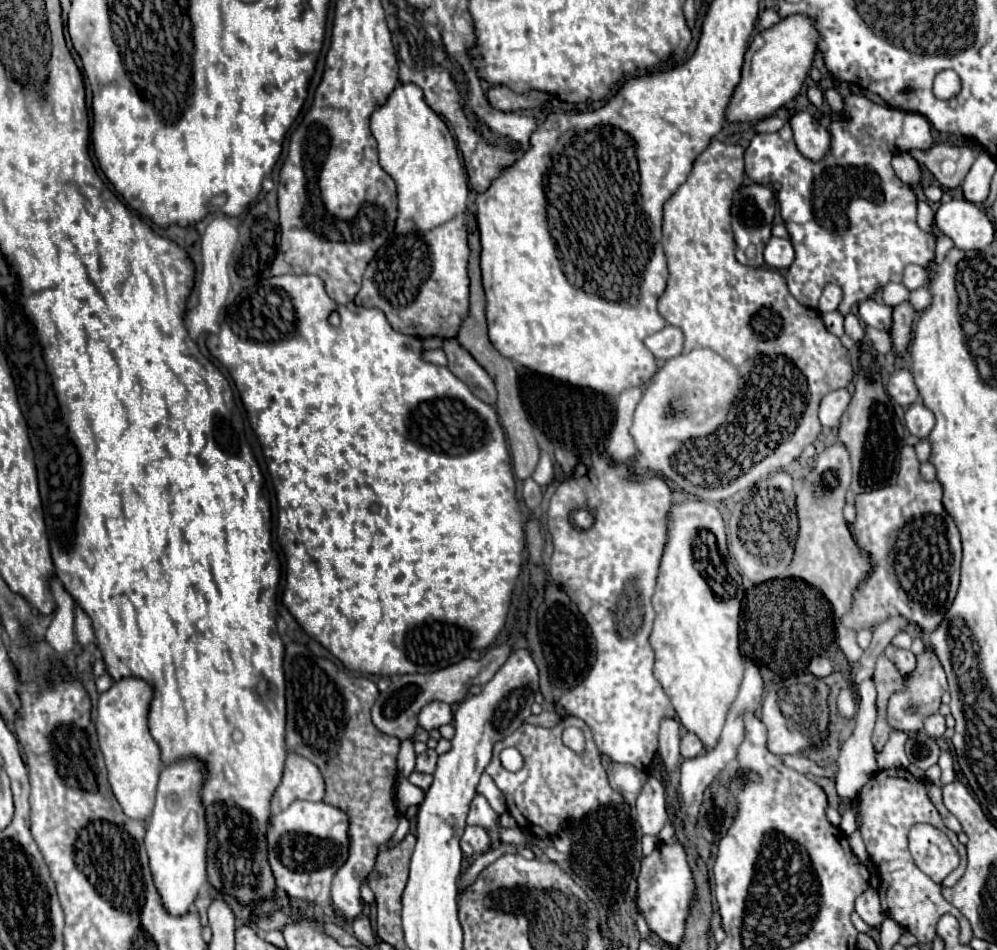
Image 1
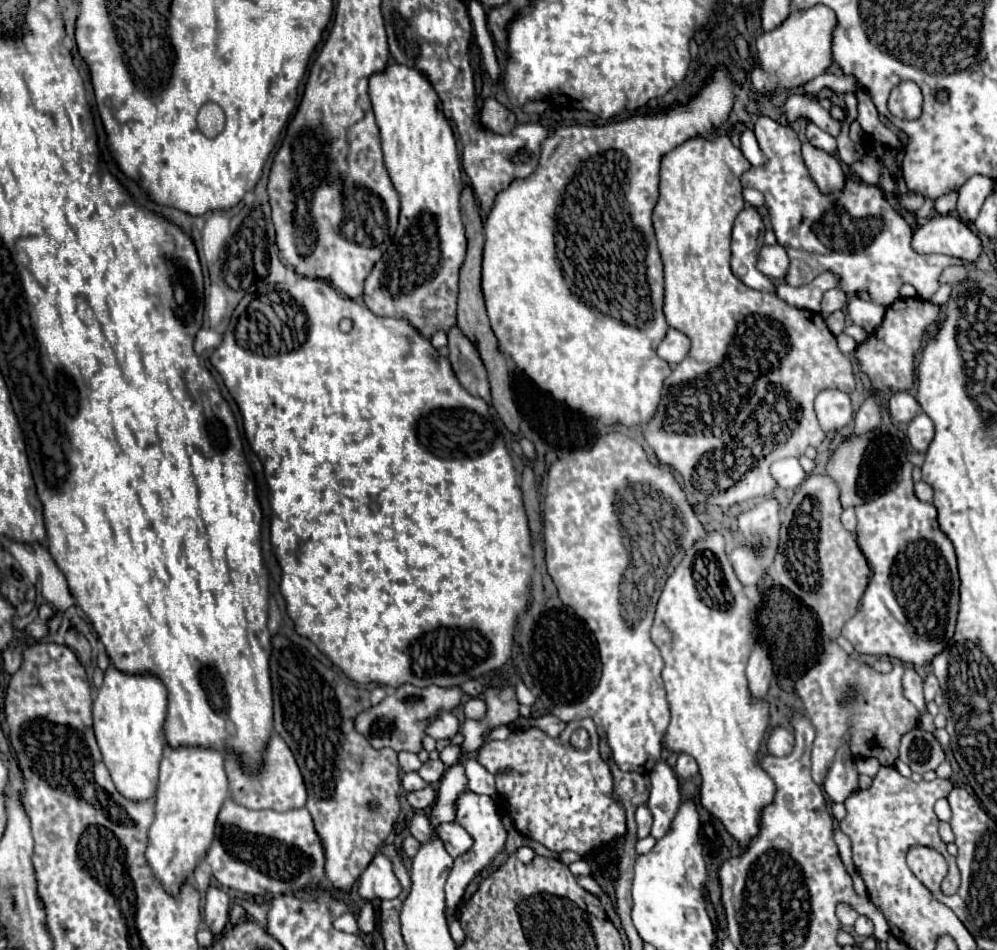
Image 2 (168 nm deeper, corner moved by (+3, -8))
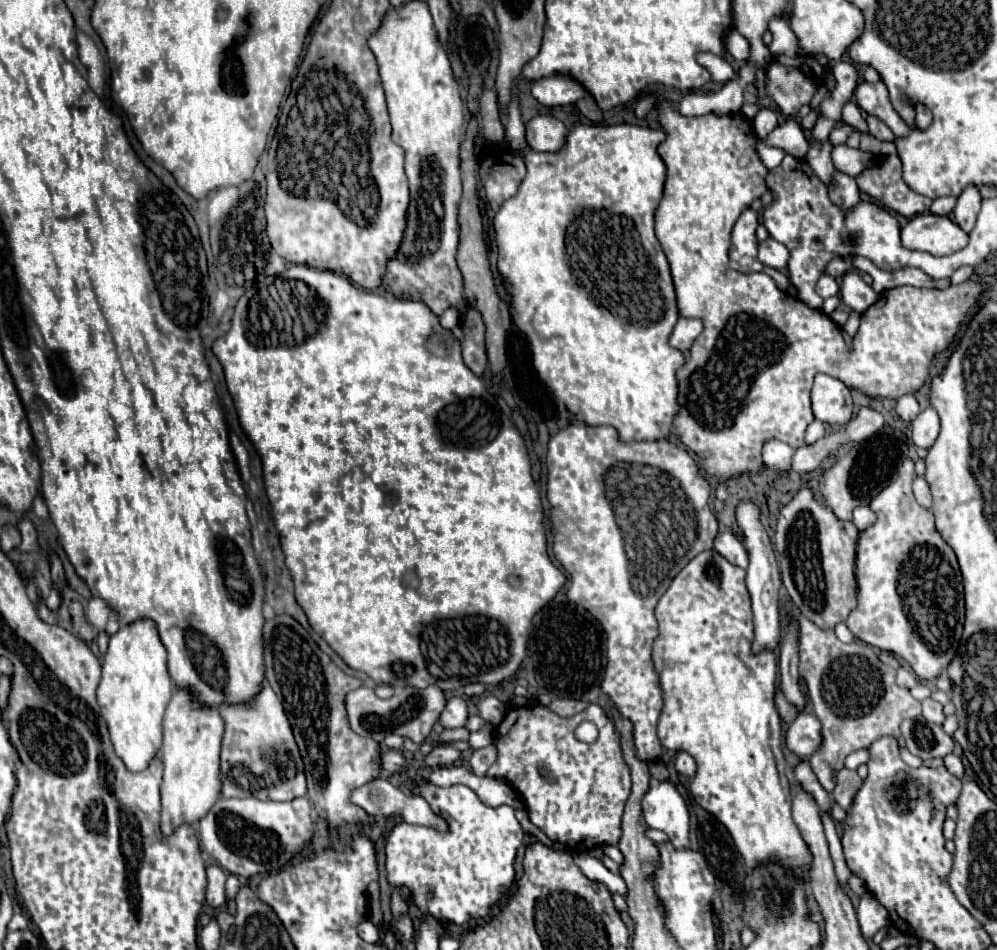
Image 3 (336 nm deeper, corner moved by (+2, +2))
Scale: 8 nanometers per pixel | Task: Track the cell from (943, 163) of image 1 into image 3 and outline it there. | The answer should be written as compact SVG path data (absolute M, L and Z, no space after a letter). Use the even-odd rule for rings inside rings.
M938 197L938 199L934 199L934 203L930 205L930 213L950 215L950 213L954 211L954 205L956 205L956 199L954 199L954 197Z

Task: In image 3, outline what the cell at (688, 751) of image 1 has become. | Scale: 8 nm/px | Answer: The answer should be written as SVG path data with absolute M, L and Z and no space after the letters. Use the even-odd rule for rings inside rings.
M678 753L678 757L676 757L676 771L680 775L694 777L696 775L696 761L688 753Z

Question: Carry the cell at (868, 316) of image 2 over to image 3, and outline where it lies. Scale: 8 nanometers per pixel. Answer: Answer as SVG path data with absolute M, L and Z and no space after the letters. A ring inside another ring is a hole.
M844 273L842 285L840 285L840 297L842 301L856 313L864 313L876 299L878 295L872 291L870 285L866 285L858 273Z

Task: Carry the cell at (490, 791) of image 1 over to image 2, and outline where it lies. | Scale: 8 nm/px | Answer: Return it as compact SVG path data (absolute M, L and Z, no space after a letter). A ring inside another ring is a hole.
M469 759L465 763L465 773L469 779L469 791L489 795L491 799L499 801L499 795L495 791L495 775L491 775L485 767L477 763L477 759Z

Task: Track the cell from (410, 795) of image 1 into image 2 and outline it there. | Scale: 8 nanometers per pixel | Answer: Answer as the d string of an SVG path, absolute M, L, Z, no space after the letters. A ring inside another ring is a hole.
M425 787L421 791L411 791L407 793L407 803L415 809L415 811L421 811L421 809L427 809L431 807L431 803L435 801L435 791L431 787Z

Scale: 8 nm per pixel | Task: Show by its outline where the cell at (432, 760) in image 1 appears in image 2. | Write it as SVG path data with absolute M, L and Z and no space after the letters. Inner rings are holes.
M437 759L437 761L427 761L427 763L423 763L421 765L421 769L417 771L427 783L431 783L431 785L435 785L441 777L443 777L443 771L445 771L445 765Z

